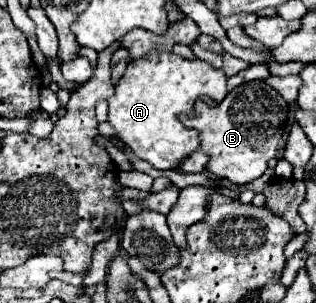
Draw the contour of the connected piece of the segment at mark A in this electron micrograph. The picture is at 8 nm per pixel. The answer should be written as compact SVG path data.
M150 53L146 59L128 63L126 73L108 101L108 123L114 127L116 137L152 167L178 169L182 161L200 147L196 129L184 127L178 115L190 117L194 101L202 95L216 101L226 97L226 75L220 69L200 59L188 61L174 53Z

